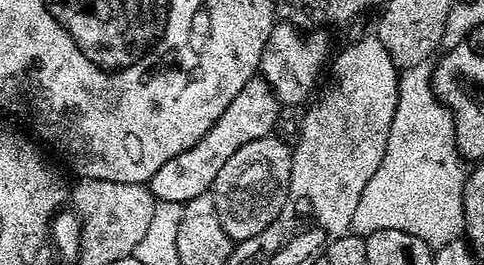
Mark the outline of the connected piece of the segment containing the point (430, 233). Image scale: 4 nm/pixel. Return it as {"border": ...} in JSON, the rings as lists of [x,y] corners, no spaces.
{"border":[[[423,63],[421,65],[415,65],[414,68],[404,69],[399,76],[395,118],[391,122],[391,134],[387,138],[387,150],[383,154],[383,162],[379,162],[379,170],[369,179],[367,190],[363,190],[363,198],[359,202],[359,210],[355,210],[352,231],[358,236],[367,237],[379,230],[403,230],[404,232],[415,234],[419,238],[423,238],[430,246],[440,246],[458,239],[467,228],[465,222],[465,181],[467,179],[467,168],[464,168],[464,166],[466,167],[463,163],[463,157],[458,151],[457,127],[453,121],[453,113],[442,104],[436,92],[433,91],[430,65],[428,63]]]}

